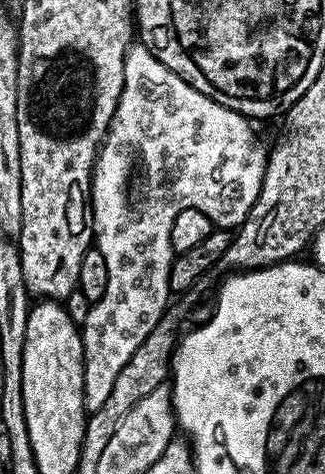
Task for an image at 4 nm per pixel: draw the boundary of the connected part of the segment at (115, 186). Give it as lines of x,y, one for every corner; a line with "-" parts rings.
142,45
128,47
125,53
125,77
123,78
121,97
111,118
107,136
103,138
103,146
99,148
99,153
95,158
95,170
91,174
91,189
89,192
89,226
93,232
94,246
101,253
101,257
105,257
105,266
109,269
109,285
105,285
105,297
101,297
96,303
91,304
87,320
81,324
83,376
85,377
83,392
87,395
88,412
92,413
105,405
105,400
109,397
110,390
113,389
113,381
117,381
117,373
121,373
121,369
125,369
125,361
129,361
129,357
133,357
133,353
137,353
141,341
145,341
147,334
159,324
159,320
162,319
164,311
169,306
167,298
172,298
173,295
169,285
169,273
171,272
171,260
173,258
170,233
172,232
174,218
182,210
197,209
205,217
211,219
216,228
238,229
245,221
245,217
249,217
249,209
253,209
253,205
261,193
263,174
267,168
267,155
265,151
259,148
259,143
255,140
255,131
251,126
253,126
253,123
248,116
237,113
217,101
205,97
205,93
197,93
197,89
193,89
193,85
181,81
181,77
177,77
177,73
173,73
173,69
165,69
165,65
161,65
161,61
157,61
157,57
153,57
153,53
147,47

